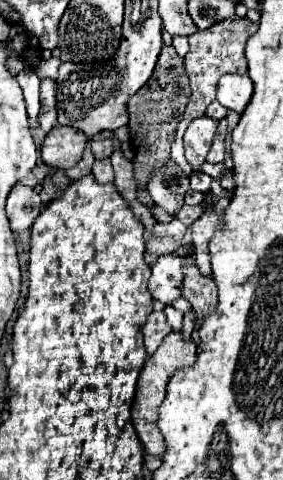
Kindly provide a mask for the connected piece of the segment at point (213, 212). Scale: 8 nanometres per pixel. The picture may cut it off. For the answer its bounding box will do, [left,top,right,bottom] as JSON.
[193,198,229,276]

